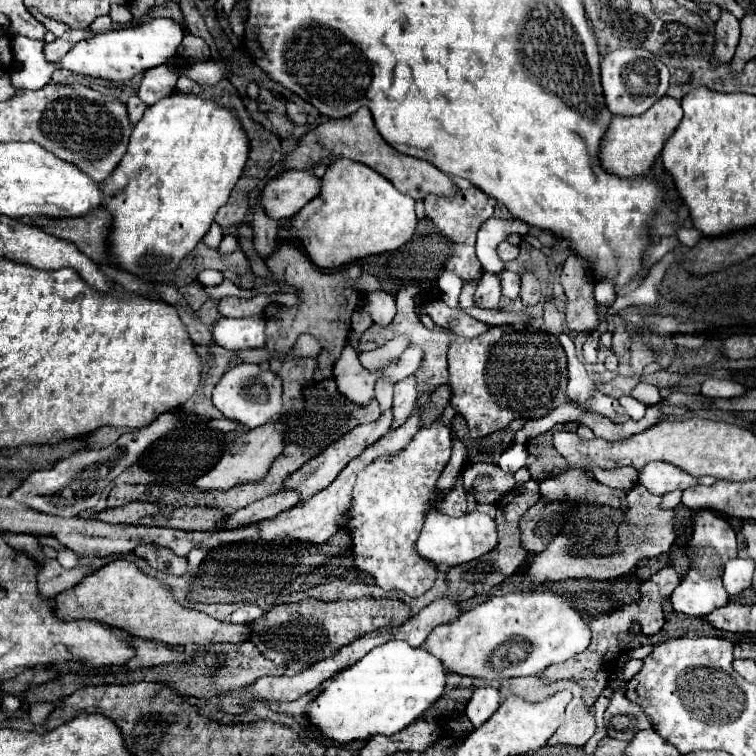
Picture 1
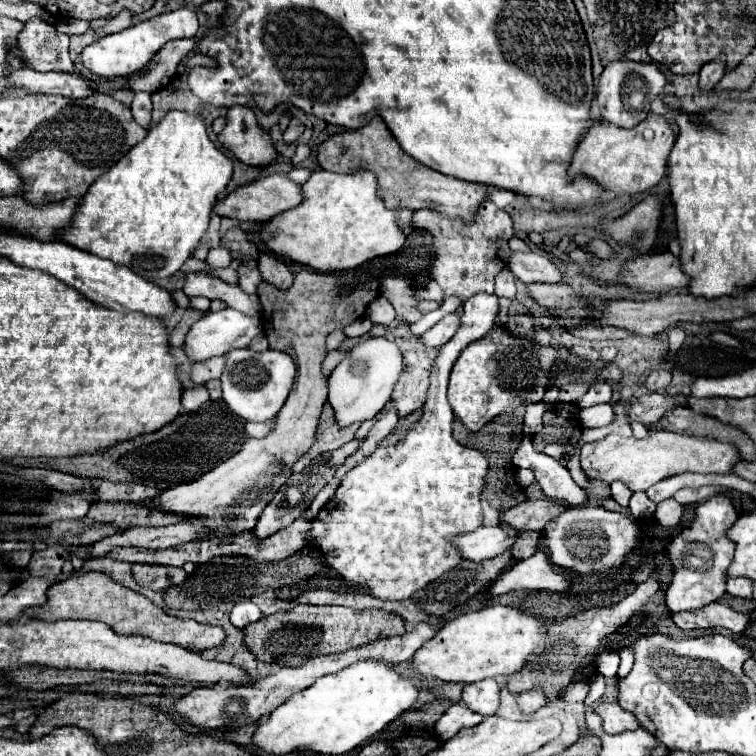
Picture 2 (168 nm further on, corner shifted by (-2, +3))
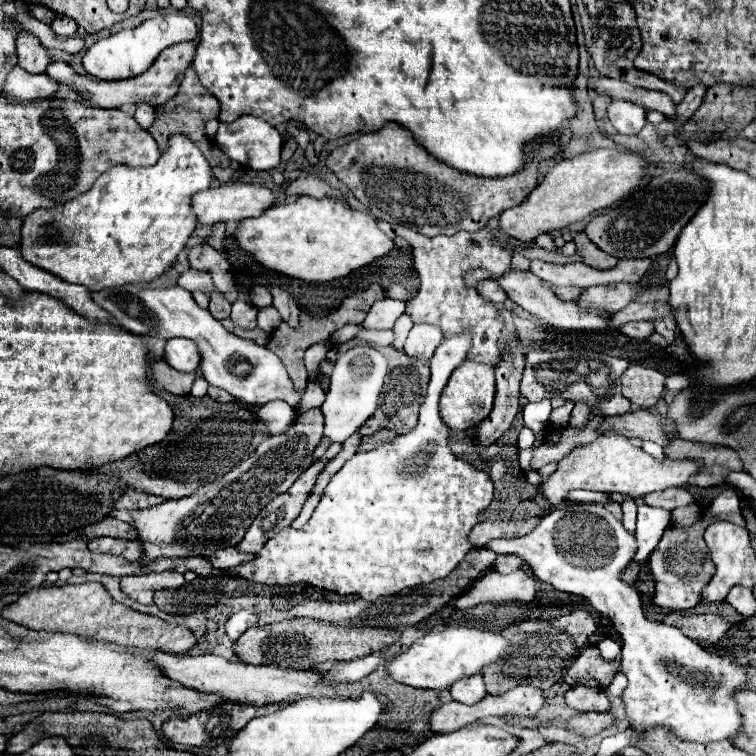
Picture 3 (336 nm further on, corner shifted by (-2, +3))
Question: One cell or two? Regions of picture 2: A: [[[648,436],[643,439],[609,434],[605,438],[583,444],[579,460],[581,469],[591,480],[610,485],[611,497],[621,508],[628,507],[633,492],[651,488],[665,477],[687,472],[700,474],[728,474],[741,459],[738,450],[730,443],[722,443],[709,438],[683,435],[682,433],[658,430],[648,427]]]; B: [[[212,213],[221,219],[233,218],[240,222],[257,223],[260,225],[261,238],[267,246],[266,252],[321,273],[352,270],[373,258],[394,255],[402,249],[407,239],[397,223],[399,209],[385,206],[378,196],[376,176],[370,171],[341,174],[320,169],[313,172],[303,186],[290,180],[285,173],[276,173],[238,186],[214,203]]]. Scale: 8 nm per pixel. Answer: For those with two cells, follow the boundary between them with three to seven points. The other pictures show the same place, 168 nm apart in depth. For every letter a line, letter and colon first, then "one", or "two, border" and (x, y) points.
A: two, border (609, 484), (612, 481), (618, 480), (632, 493)
B: two, border (301, 186), (301, 199), (296, 206), (282, 211), (259, 224)

